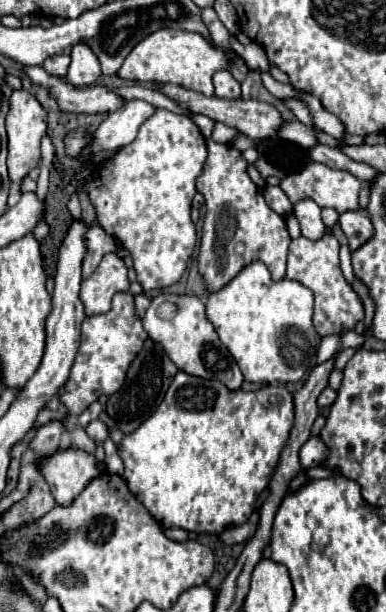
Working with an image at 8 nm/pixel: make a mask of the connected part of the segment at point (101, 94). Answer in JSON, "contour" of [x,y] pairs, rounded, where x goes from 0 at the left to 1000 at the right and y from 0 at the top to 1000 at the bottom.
{"contour":[[[67,109],[67,123],[83,129],[83,136],[124,142],[135,149],[135,155],[145,155],[150,172],[166,181],[187,181],[187,185],[290,185],[290,181],[311,178],[321,168],[332,168],[290,142],[233,139],[233,142],[192,145],[171,136],[171,129],[145,129],[135,123],[124,123],[109,109]]]}

